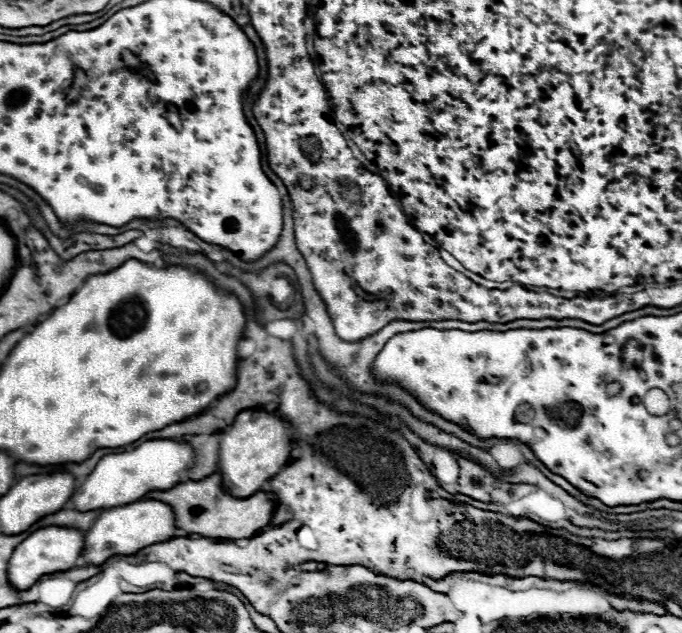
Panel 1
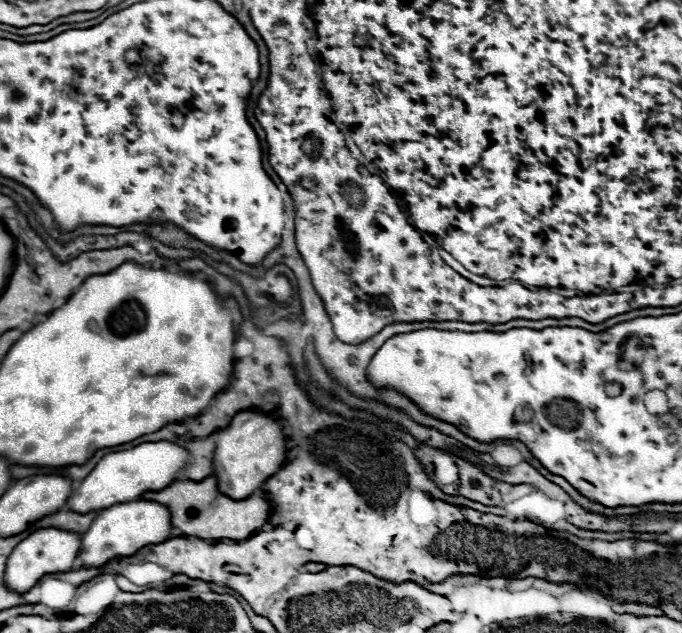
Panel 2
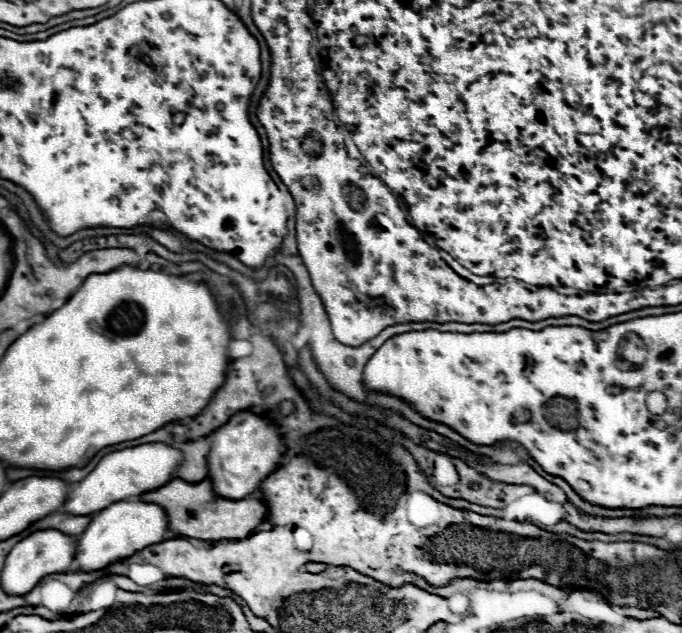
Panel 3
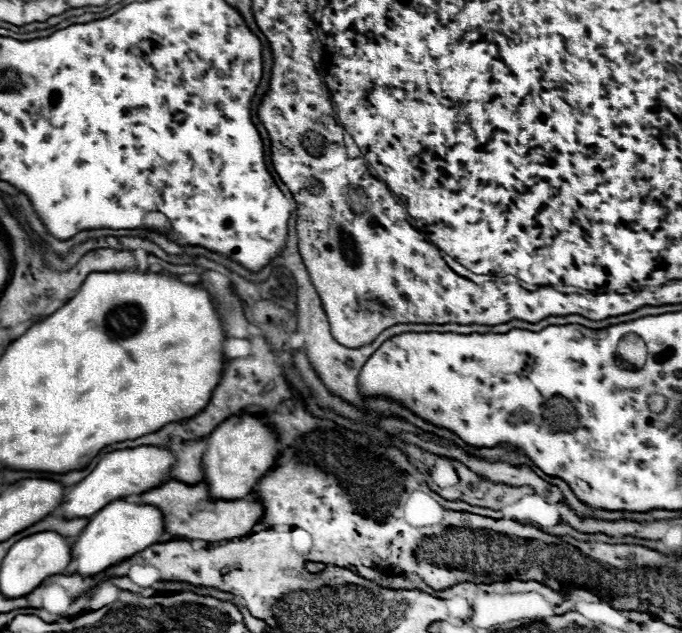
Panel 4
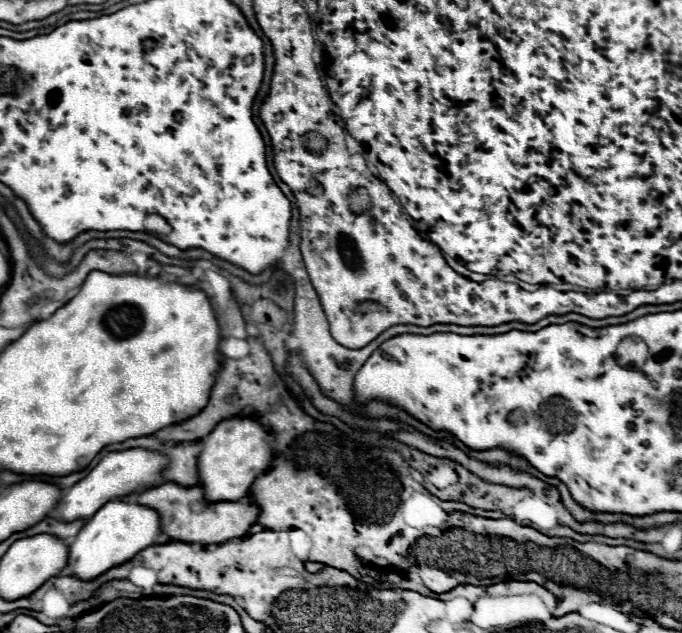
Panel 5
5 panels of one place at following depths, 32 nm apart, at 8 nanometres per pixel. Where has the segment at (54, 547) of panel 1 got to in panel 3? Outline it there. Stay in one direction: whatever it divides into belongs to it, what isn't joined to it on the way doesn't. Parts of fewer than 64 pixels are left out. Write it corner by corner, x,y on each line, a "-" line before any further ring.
38,530
38,532
30,534
28,538
20,540
10,550
10,554
4,562
4,570
2,570
2,588
8,594
22,596
24,592
30,592
44,576
66,572
74,560
76,546
78,546
78,538
64,534
60,530

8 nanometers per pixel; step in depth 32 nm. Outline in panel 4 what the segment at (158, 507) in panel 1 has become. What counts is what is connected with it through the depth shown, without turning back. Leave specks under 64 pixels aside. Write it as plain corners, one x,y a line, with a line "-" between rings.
116,500
108,506
104,506
100,512
96,512
88,526
76,536
72,546
72,564
70,570
80,572
82,576
92,576
108,566
114,566
128,556
134,556
136,552
158,544
164,536
164,516
162,512
152,504
130,504
124,500

